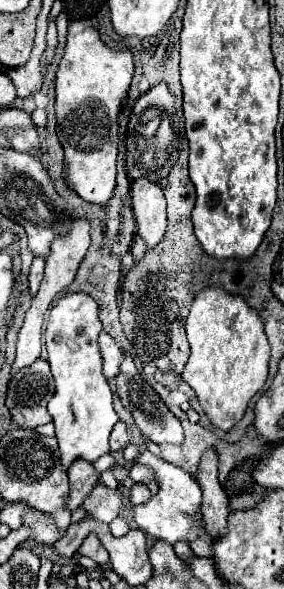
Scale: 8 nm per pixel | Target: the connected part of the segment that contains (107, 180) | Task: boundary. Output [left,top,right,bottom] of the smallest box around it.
[57,21,133,205]

